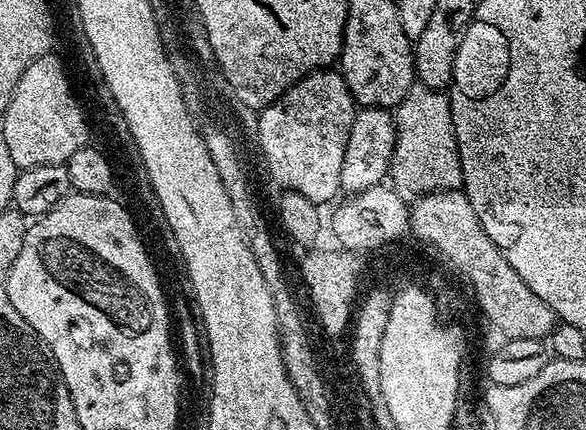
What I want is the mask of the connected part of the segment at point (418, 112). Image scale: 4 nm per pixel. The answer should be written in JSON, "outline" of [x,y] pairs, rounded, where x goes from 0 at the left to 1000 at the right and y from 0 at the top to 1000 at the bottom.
{"outline":[[[706,193],[698,219],[676,247],[677,321],[664,412],[671,440],[698,463],[710,463],[749,440],[778,440],[788,428],[787,372],[770,277],[766,228],[754,209]]]}

